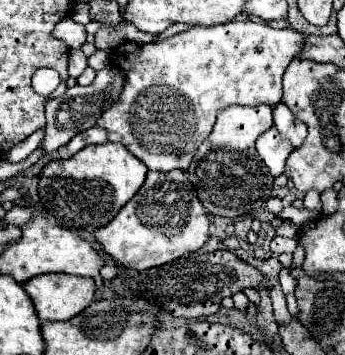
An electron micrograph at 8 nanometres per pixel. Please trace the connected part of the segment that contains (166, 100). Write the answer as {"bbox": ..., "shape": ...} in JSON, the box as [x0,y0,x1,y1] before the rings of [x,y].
{"bbox":[97,22,303,170],"shape":[[[227,22],[217,26],[191,26],[185,32],[151,44],[125,42],[111,50],[109,60],[127,72],[127,82],[115,106],[101,114],[97,126],[107,130],[109,142],[125,144],[149,170],[187,170],[195,150],[211,134],[219,110],[233,104],[275,106],[281,100],[281,78],[295,54],[303,48],[303,38],[293,28],[275,30],[257,22]]]}

